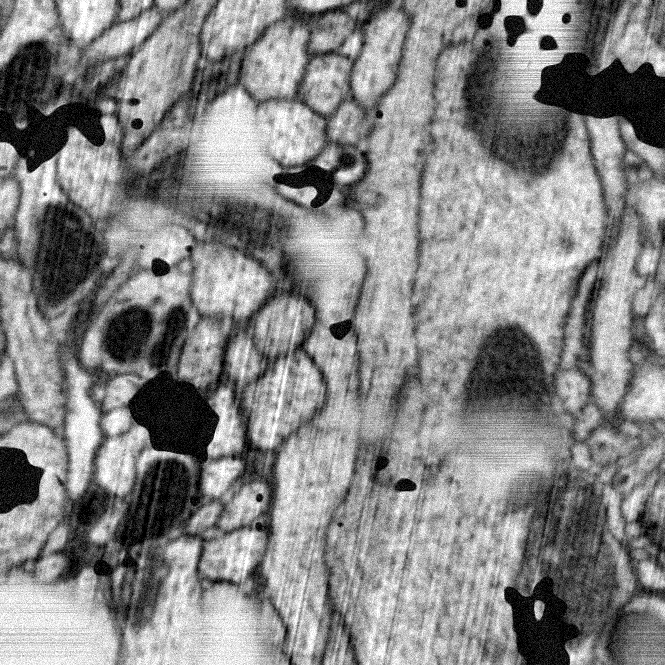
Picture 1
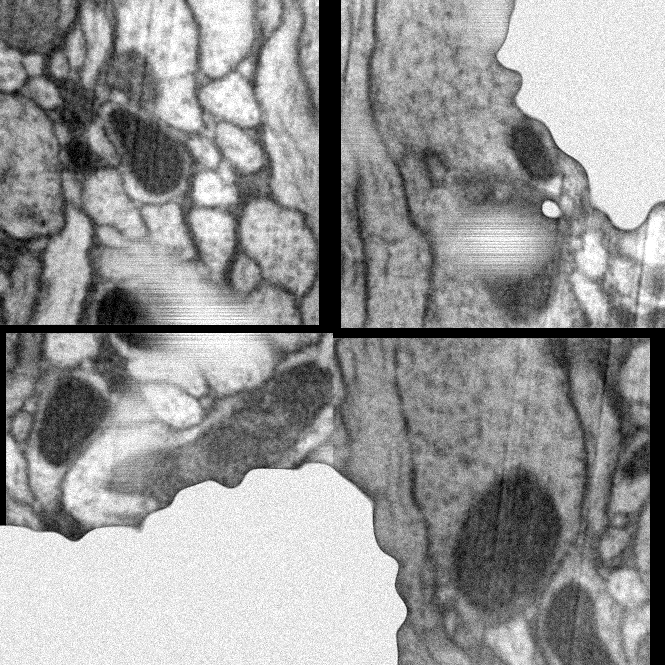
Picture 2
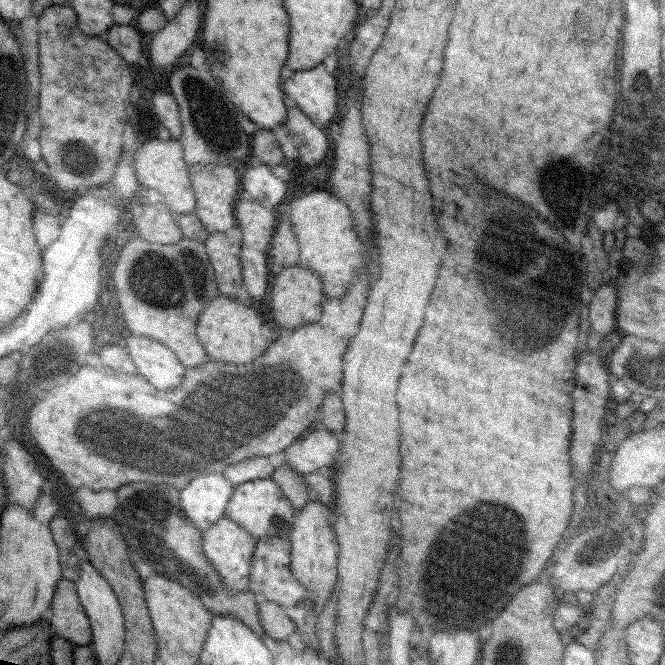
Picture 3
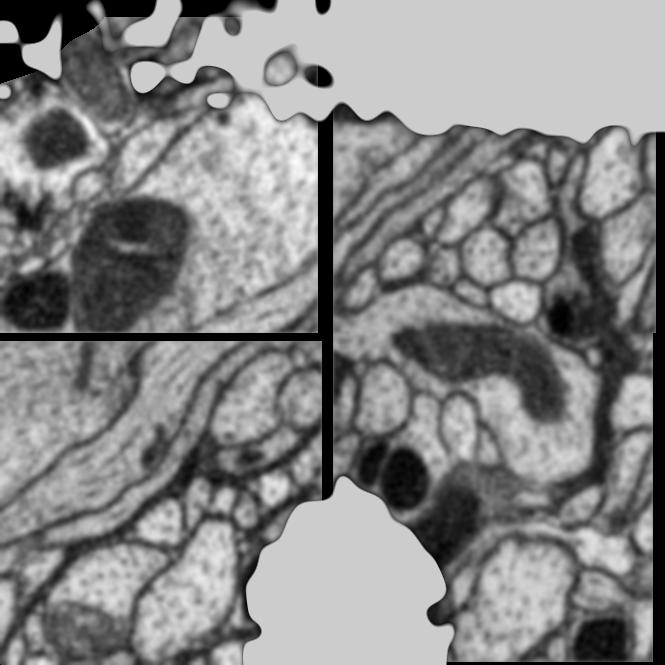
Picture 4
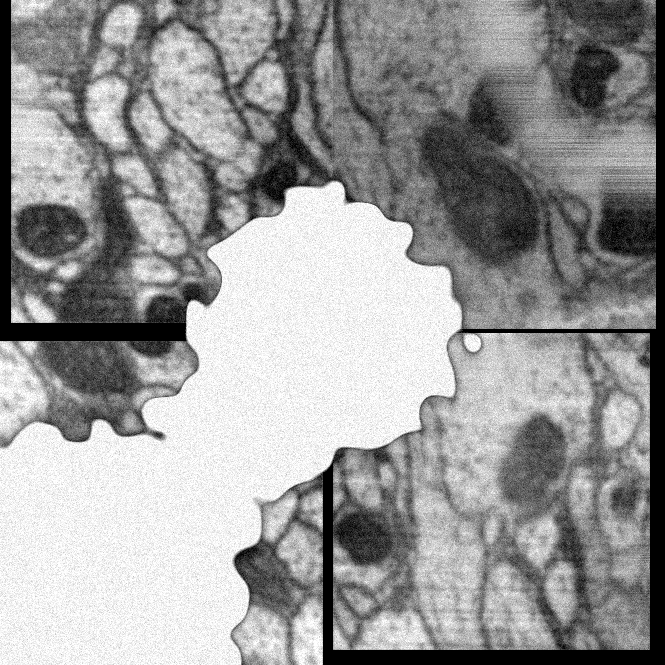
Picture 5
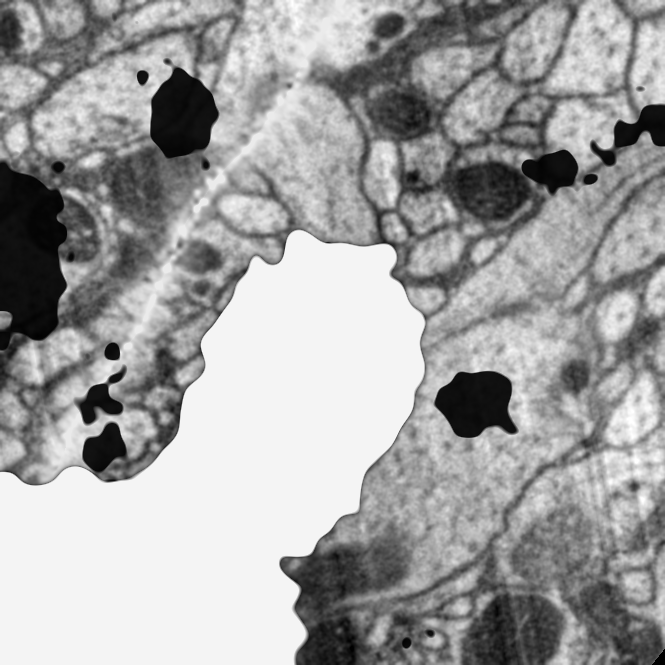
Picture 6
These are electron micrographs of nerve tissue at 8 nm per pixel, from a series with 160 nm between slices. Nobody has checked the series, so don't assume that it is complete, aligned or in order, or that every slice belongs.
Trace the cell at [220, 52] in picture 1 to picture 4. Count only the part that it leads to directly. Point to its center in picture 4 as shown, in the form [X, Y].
[624, 235]

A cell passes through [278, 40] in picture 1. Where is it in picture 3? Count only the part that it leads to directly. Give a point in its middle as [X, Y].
[229, 548]

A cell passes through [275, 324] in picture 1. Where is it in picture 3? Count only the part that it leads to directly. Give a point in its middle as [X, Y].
[297, 294]

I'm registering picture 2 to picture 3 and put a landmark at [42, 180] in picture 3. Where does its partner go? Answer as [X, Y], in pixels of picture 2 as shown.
[0, 249]

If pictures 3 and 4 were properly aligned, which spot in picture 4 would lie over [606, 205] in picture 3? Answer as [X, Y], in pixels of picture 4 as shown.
[31, 251]

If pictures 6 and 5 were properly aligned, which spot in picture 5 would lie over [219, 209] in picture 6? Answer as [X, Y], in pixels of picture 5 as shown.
[150, 388]

